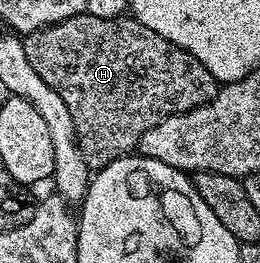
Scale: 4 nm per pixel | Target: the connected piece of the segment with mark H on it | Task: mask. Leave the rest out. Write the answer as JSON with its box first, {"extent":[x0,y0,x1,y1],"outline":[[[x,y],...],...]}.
{"extent":[22,16,220,172],"outline":[[[72,16],[25,35],[22,47],[24,56],[28,56],[28,64],[36,68],[36,76],[40,76],[48,88],[56,88],[56,92],[60,92],[72,116],[80,152],[94,172],[112,160],[129,155],[148,128],[160,124],[168,116],[183,114],[208,104],[220,89],[220,83],[212,76],[212,72],[208,72],[208,68],[204,68],[196,56],[172,44],[172,40],[164,40],[160,32],[152,32],[152,28],[140,24],[133,16]]]}

